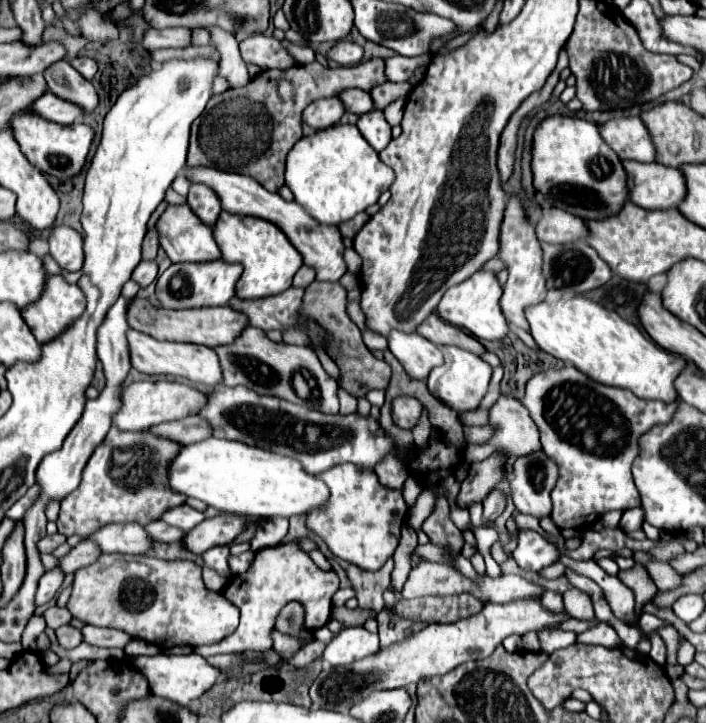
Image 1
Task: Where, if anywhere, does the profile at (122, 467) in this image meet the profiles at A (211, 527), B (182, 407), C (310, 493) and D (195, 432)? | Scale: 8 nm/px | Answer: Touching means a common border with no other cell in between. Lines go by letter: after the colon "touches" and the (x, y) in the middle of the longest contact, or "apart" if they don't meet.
A: apart
B: touches (125, 430)
C: touches (166, 475)
D: touches (162, 437)

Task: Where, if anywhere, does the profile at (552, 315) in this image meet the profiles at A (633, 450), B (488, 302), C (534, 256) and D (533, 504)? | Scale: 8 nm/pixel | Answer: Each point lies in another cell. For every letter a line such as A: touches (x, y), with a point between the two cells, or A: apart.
A: touches (617, 386)
B: apart
C: touches (525, 316)
D: apart

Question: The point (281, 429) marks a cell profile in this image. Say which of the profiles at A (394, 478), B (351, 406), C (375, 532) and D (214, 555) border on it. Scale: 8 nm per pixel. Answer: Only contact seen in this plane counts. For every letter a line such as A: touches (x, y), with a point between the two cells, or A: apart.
A: touches (380, 459)
B: touches (348, 414)
C: touches (344, 463)
D: apart

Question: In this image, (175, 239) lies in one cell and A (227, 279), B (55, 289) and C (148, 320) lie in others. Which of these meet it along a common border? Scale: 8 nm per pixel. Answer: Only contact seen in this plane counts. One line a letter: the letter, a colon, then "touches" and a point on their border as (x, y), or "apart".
A: touches (196, 261)
B: apart
C: apart

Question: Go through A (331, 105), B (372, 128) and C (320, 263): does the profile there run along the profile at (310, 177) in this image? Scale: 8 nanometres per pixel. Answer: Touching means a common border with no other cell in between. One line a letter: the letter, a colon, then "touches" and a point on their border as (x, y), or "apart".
A: touches (328, 127)
B: touches (366, 139)
C: touches (311, 216)

